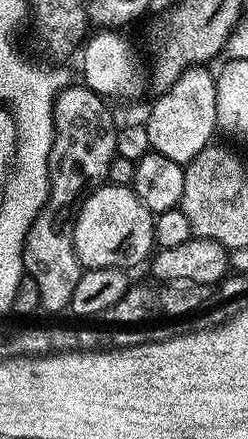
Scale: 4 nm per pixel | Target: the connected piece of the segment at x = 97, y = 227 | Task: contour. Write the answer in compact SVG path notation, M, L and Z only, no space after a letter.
M105 182L99 188L91 189L83 197L79 208L75 213L74 250L80 260L81 269L132 270L135 264L142 263L144 259L145 263L149 259L154 248L152 238L154 216L146 206L142 206L142 202L131 187Z

